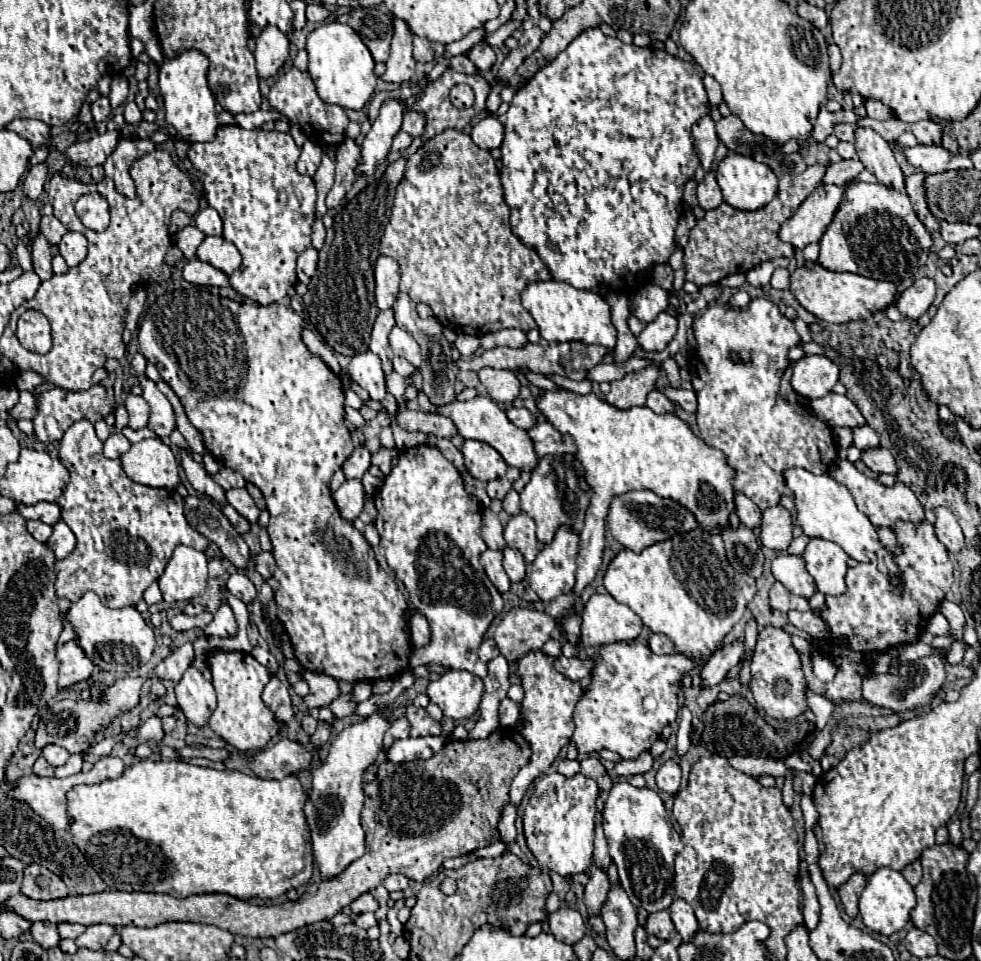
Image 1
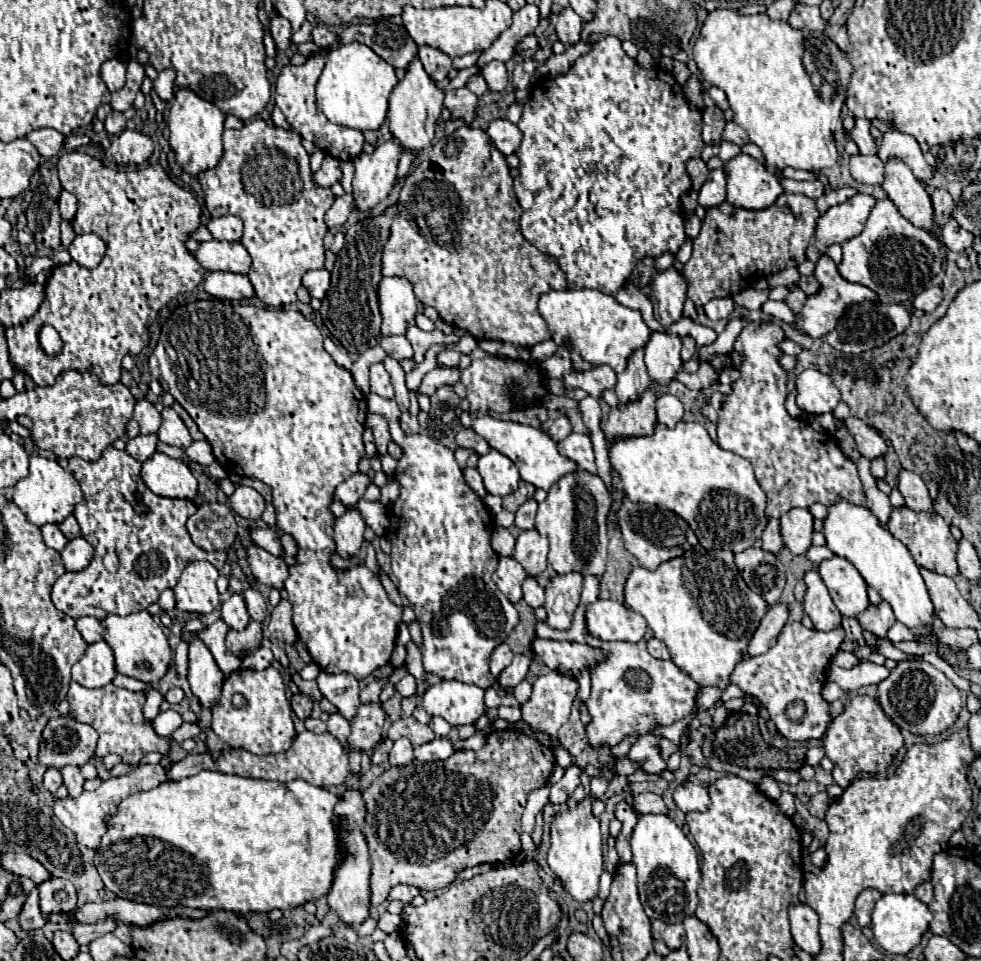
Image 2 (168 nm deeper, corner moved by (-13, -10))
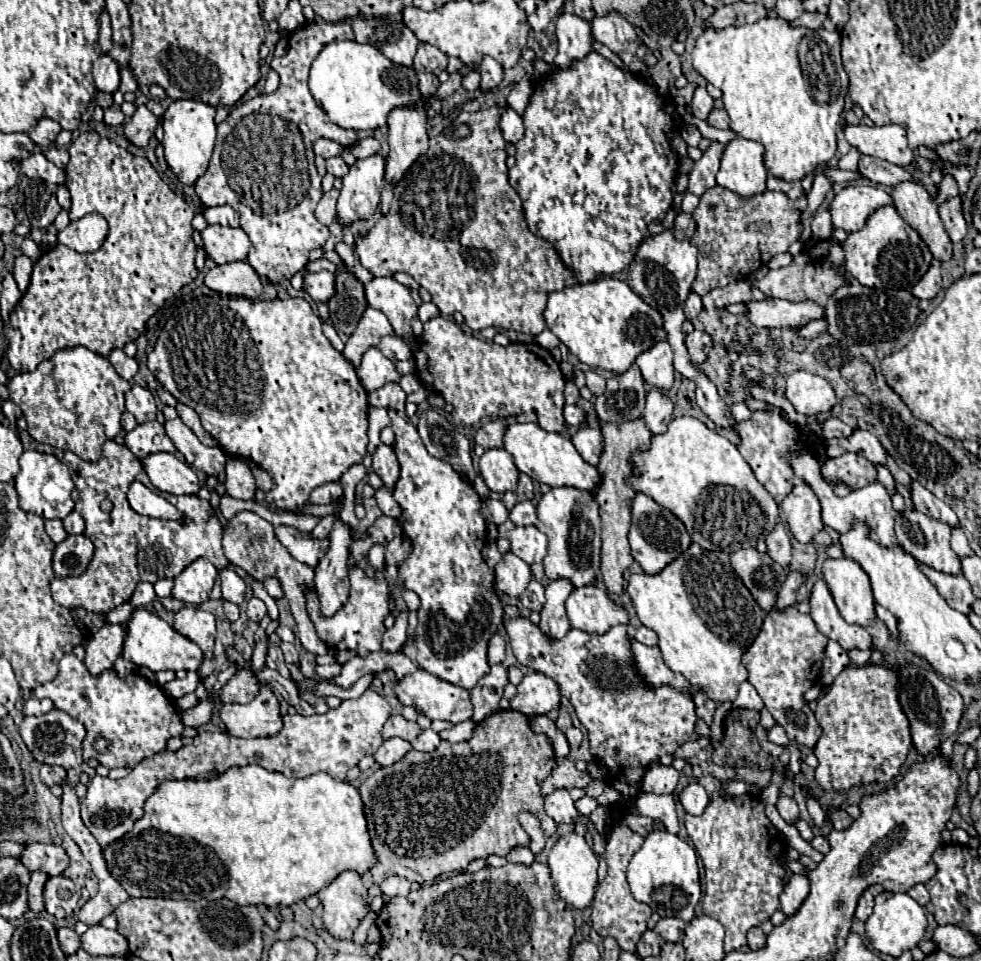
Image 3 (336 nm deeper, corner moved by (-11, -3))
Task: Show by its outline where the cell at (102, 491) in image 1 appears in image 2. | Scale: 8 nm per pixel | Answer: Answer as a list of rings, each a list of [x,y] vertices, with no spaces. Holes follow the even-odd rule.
[[[109,447],[93,463],[71,457],[69,471],[83,491],[83,501],[75,507],[73,515],[81,525],[81,535],[85,537],[85,541],[93,545],[95,557],[83,571],[63,573],[55,581],[51,599],[59,611],[67,613],[73,619],[85,615],[105,619],[111,613],[129,615],[147,609],[159,599],[161,591],[173,589],[179,581],[181,571],[191,561],[209,561],[217,569],[225,565],[225,551],[207,553],[197,547],[187,533],[185,521],[195,511],[195,505],[187,499],[169,499],[151,493],[139,475],[141,463],[133,459],[127,451]],[[135,491],[143,495],[143,501],[149,507],[147,515],[135,515],[135,509],[131,507]],[[105,553],[117,555],[117,571],[111,573],[105,569]]]

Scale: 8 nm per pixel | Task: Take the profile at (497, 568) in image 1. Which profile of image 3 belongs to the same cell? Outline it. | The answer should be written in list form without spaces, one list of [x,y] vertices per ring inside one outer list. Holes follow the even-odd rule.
[[[513,552],[503,554],[495,566],[495,588],[507,596],[519,598],[531,580],[531,568]]]

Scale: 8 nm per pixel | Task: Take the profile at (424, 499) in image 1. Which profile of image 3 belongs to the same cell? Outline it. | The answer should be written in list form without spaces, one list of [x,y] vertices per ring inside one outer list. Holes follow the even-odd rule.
[[[393,412],[389,418],[395,432],[393,450],[401,464],[401,476],[393,490],[393,498],[401,506],[397,524],[411,540],[411,554],[399,564],[399,582],[421,598],[415,638],[417,664],[441,680],[473,688],[489,672],[487,644],[501,630],[505,614],[493,592],[493,570],[481,554],[487,538],[481,498],[449,462],[429,456],[409,420]]]

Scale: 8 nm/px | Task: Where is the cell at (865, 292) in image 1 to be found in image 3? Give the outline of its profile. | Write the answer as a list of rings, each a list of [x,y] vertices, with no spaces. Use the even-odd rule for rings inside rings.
[[[767,298],[763,302],[747,302],[749,320],[759,328],[799,328],[811,320],[825,318],[825,308],[813,300],[789,302],[779,298]]]

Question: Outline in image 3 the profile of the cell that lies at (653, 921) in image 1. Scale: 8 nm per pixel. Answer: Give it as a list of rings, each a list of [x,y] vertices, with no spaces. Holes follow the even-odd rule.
[[[663,918],[659,920],[659,924],[655,926],[655,932],[667,940],[667,942],[679,942],[681,938],[681,932],[685,928],[685,922],[679,920],[679,918]]]

